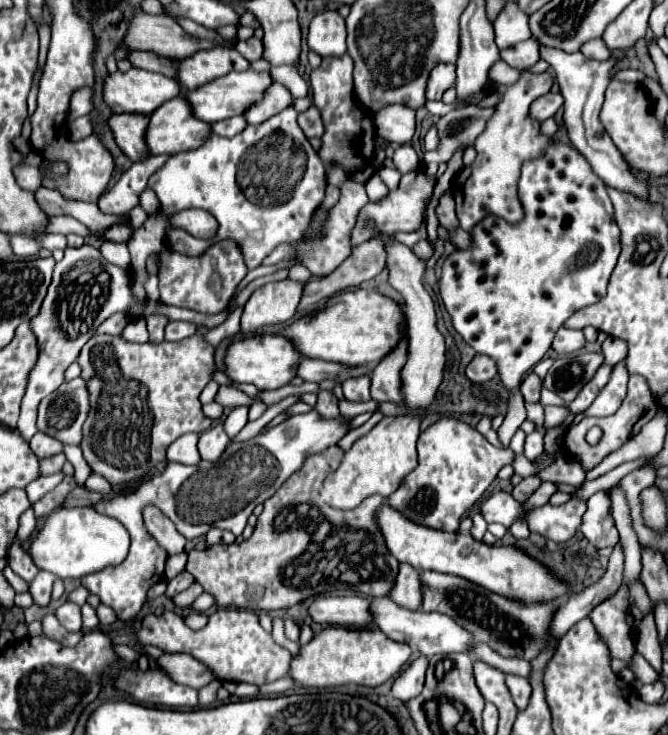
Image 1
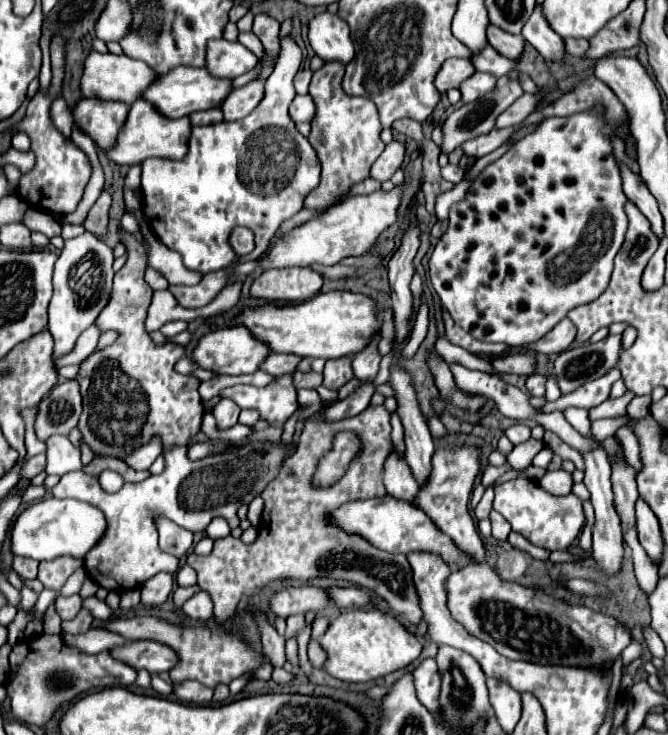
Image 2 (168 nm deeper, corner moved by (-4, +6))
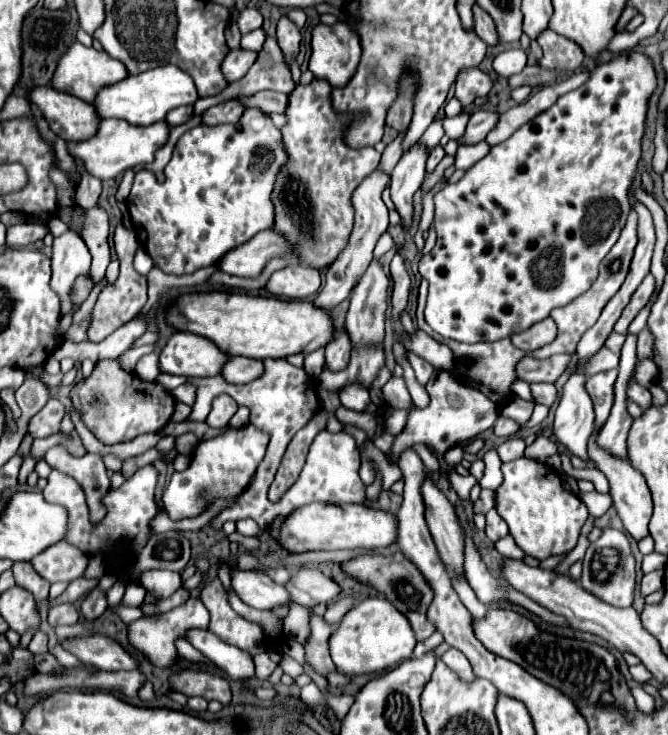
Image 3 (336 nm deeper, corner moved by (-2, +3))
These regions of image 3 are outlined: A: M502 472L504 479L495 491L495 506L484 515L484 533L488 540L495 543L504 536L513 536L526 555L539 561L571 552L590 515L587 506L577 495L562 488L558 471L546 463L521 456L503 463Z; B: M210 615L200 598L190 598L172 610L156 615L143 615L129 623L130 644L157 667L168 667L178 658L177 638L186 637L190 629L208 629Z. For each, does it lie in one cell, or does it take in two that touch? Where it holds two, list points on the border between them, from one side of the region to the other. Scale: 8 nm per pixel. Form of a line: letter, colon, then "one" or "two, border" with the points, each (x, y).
A: two, border (494, 506), (498, 515), (506, 523), (509, 534)
B: one

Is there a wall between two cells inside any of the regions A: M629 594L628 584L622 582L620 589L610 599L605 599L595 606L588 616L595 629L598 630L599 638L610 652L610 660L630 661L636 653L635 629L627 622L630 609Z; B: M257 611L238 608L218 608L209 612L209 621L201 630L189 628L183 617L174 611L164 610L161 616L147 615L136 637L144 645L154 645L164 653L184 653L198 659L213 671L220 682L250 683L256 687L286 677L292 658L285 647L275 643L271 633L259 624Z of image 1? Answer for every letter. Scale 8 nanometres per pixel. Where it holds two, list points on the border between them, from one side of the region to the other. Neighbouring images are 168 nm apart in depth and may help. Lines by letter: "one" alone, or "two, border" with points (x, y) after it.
A: one
B: one

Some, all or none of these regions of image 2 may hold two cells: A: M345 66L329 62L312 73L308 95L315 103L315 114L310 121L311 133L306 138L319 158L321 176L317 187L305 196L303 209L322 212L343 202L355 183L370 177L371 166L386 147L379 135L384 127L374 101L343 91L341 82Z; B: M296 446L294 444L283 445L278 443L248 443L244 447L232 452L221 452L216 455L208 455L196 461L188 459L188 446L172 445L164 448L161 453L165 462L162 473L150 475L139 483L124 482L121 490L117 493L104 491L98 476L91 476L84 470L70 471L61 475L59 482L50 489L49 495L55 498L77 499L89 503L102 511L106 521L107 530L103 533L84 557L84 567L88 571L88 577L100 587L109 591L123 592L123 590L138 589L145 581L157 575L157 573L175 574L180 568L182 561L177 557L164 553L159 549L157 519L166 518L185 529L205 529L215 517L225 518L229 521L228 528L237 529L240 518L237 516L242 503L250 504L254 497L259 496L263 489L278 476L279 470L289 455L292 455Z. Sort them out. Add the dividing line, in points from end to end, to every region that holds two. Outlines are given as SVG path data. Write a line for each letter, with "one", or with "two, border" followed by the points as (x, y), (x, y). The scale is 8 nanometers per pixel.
A: one
B: one

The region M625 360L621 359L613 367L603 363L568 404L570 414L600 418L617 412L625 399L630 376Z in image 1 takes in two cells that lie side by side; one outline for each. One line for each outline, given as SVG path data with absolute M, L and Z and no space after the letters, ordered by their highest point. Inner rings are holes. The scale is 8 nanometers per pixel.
M621 359L619 363L613 365L607 385L593 400L591 406L583 411L584 417L607 417L613 415L621 407L626 396L630 376L625 360Z
M603 363L595 375L586 385L579 391L577 397L573 399L571 404L568 404L570 414L577 415L582 414L583 411L586 411L593 400L599 395L603 387L607 385L607 382L610 379L612 367L607 363Z

